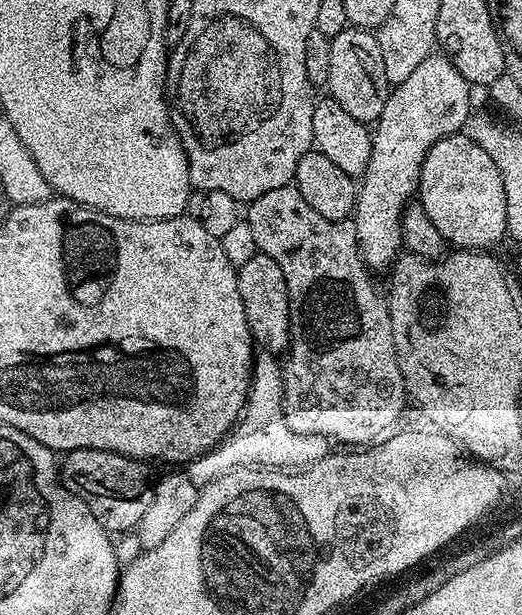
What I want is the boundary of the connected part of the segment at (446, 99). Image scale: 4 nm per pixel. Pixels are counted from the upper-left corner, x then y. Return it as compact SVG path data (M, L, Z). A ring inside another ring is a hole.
M434 52L405 78L405 82L394 85L388 91L385 110L381 110L379 119L374 121L373 131L370 133L371 150L367 153L367 169L364 170L357 184L353 223L357 230L359 252L372 273L386 273L394 265L403 248L401 238L401 218L407 205L412 203L413 197L419 190L419 179L427 152L446 136L456 135L466 125L468 116L473 112L471 106L472 85L467 83L452 63L448 62L442 53Z

